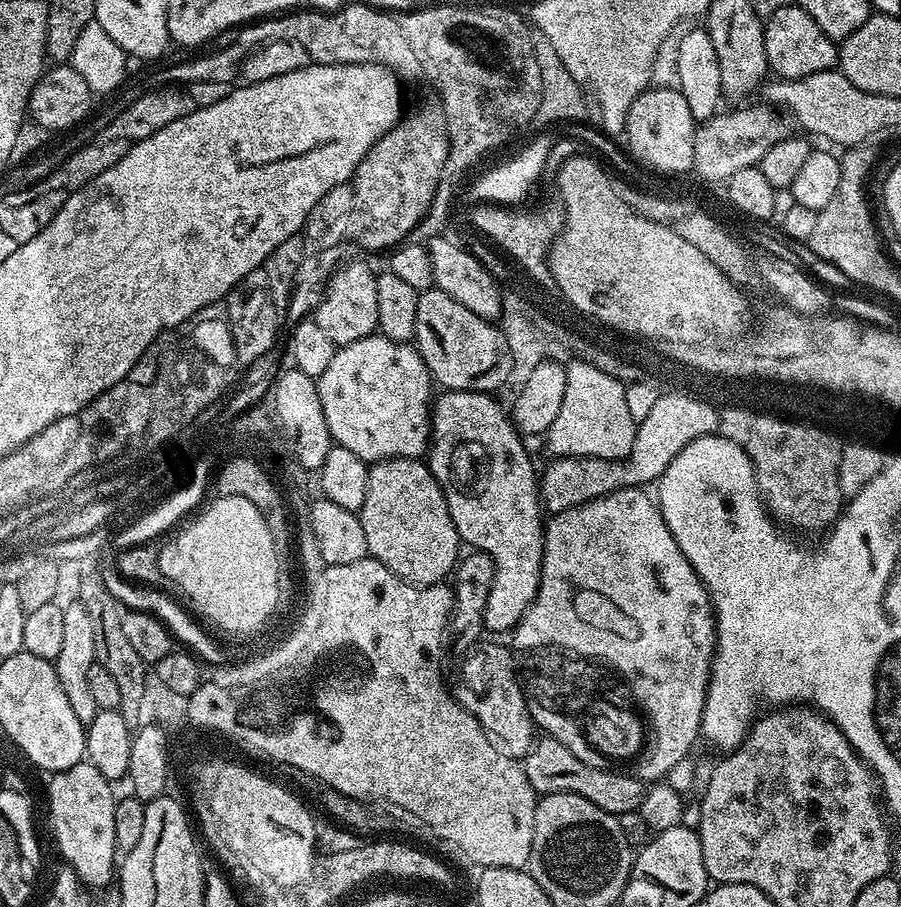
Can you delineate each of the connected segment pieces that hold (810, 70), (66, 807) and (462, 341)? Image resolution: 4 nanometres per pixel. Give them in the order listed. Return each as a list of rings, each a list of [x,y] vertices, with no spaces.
[[[793,2],[782,9],[773,12],[764,20],[764,41],[766,42],[766,58],[769,69],[781,80],[801,80],[810,74],[818,74],[835,69],[838,64],[837,41],[829,38],[800,8],[799,3]]]
[[[87,762],[75,764],[66,770],[55,773],[49,780],[52,781],[48,784],[48,812],[52,815],[52,832],[56,835],[56,844],[60,847],[61,854],[64,855],[63,863],[76,873],[76,877],[84,883],[85,888],[89,890],[95,890],[95,888],[100,888],[99,890],[107,889],[113,883],[114,873],[118,868],[118,856],[116,860],[116,796],[112,793],[113,785],[106,778],[102,778],[102,774],[98,774],[98,770],[93,764]]]
[[[433,286],[420,293],[414,330],[416,352],[441,389],[492,394],[514,373],[511,348],[503,327],[474,314],[474,310],[466,310],[462,302],[454,302],[454,298],[440,288]]]

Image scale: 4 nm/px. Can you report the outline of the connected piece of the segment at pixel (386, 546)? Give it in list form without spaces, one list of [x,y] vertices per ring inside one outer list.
[[[394,458],[379,460],[377,464],[371,465],[366,478],[366,498],[358,515],[362,522],[362,531],[366,534],[368,556],[382,562],[382,566],[389,568],[401,580],[423,586],[447,581],[453,575],[462,556],[462,541],[450,518],[446,498],[423,459]]]

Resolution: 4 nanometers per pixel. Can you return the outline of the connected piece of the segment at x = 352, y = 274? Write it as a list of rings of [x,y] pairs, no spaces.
[[[356,260],[353,264],[348,264],[345,268],[340,268],[336,272],[336,277],[326,284],[323,289],[323,300],[314,311],[314,319],[319,329],[330,338],[335,346],[358,342],[358,338],[366,338],[377,331],[378,322],[378,286],[376,285],[377,273],[372,272],[372,268],[362,261]]]

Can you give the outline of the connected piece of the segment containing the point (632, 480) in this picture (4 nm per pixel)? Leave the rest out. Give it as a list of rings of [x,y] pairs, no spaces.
[[[664,392],[654,402],[654,407],[650,410],[650,415],[642,418],[642,422],[636,425],[636,437],[630,452],[623,459],[598,457],[570,457],[562,456],[553,459],[553,464],[548,464],[538,476],[540,485],[540,503],[543,511],[548,514],[565,512],[574,506],[582,506],[594,498],[602,498],[606,494],[614,494],[614,490],[619,488],[638,488],[641,486],[655,485],[659,481],[660,475],[668,468],[673,467],[683,457],[684,447],[687,444],[694,444],[711,437],[712,431],[720,428],[720,412],[712,404],[707,404],[704,400],[699,400],[696,396],[687,396],[684,392]]]

